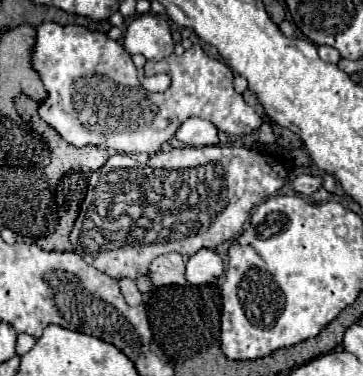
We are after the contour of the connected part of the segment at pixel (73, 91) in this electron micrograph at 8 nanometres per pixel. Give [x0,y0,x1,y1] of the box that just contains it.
[31,23,263,153]

